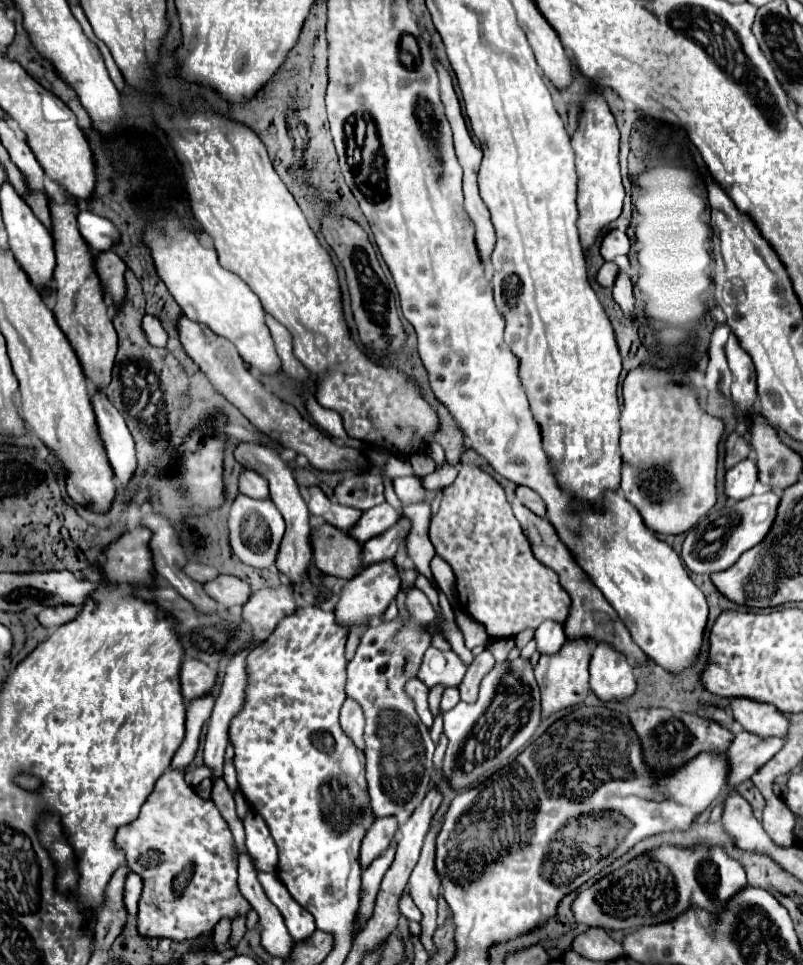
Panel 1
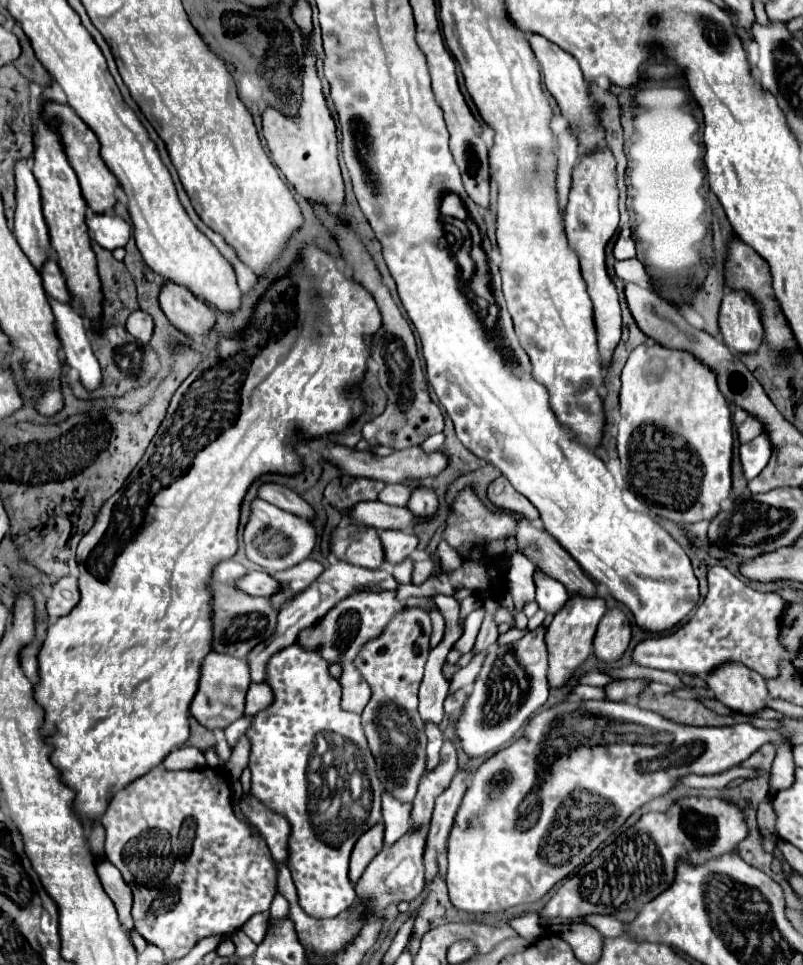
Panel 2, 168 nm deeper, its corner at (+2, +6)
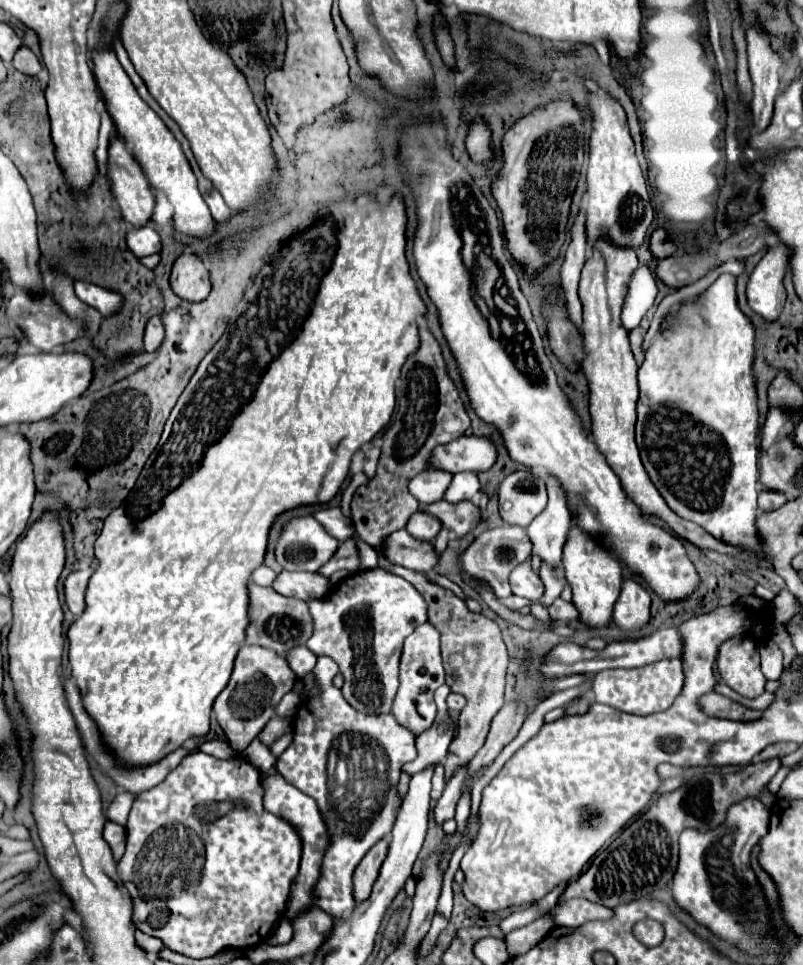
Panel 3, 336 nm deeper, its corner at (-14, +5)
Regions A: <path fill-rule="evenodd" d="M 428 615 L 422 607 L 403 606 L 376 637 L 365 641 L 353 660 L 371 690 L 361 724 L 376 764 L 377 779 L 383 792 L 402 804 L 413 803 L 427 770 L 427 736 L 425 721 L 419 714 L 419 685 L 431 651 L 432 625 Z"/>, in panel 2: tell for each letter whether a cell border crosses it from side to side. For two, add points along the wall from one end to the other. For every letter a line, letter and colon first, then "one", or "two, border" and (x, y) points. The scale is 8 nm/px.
A: one

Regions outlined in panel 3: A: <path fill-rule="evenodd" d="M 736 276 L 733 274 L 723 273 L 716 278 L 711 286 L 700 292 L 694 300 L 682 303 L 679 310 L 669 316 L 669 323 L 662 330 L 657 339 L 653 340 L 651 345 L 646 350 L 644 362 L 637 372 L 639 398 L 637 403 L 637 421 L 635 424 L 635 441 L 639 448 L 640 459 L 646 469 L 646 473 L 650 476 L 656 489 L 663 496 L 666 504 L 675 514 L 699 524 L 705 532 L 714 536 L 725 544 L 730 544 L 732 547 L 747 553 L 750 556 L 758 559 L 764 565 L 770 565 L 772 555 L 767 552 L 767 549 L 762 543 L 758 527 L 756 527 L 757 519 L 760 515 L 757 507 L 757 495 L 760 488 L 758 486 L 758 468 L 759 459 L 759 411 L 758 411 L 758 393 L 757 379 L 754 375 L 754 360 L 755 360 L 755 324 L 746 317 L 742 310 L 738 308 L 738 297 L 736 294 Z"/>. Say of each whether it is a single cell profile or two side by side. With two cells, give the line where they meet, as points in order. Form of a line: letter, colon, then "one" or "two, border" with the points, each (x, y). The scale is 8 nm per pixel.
A: one

